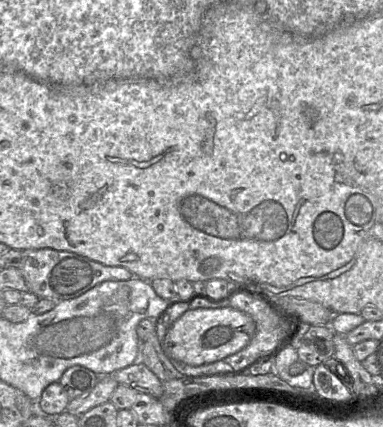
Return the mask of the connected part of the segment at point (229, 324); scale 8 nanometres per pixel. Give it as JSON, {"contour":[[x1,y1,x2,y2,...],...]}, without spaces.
{"contour":[[197,308,186,311,167,331,163,340,163,352,170,360,191,366,220,361,246,347,256,333,253,318,237,309]]}

